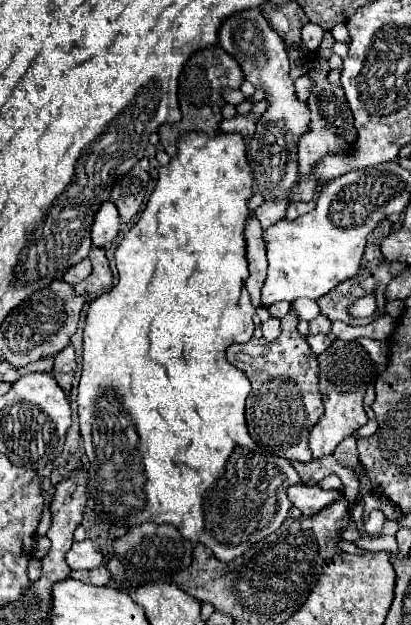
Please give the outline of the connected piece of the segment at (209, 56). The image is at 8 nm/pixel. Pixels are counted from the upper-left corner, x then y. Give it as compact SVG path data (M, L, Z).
M212 45L206 49L198 49L196 53L190 55L190 61L186 61L180 77L178 77L178 101L180 101L180 111L182 111L182 121L176 125L164 125L158 129L160 143L164 145L166 153L170 157L176 155L176 139L188 131L204 131L204 133L218 133L220 121L222 121L222 87L240 87L244 83L242 69L238 61L220 49L220 45Z

